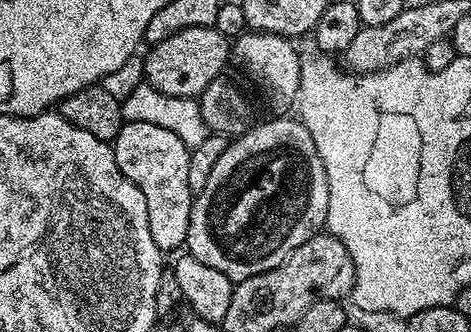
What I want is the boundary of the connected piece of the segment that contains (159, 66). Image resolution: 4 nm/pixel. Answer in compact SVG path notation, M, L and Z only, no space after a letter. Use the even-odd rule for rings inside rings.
M193 26L187 30L179 30L179 34L171 34L171 38L163 38L163 42L152 45L144 53L144 83L155 90L172 96L200 97L213 80L222 75L225 63L231 60L230 37L219 34L215 27L204 28Z

